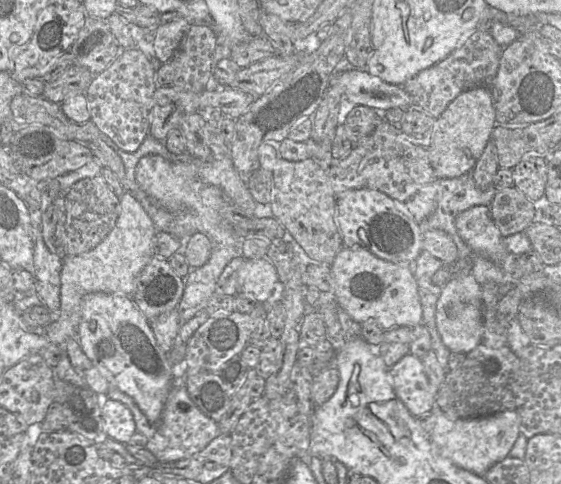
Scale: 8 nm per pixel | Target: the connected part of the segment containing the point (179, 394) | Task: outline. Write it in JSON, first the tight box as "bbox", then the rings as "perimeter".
{"bbox":[106,364,218,462],"perimeter":[[[184,364],[172,366],[172,380],[167,400],[159,421],[150,423],[134,400],[116,388],[110,388],[106,397],[125,405],[132,413],[136,431],[147,438],[145,448],[158,462],[176,462],[188,459],[203,450],[218,434],[218,423],[205,415],[191,400],[184,383]]]}

